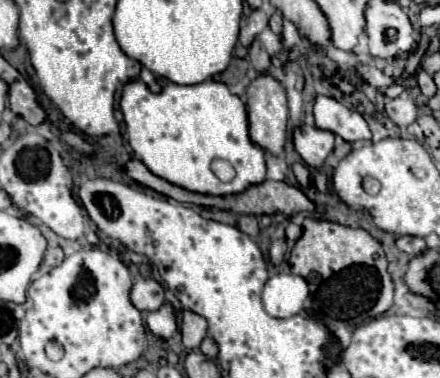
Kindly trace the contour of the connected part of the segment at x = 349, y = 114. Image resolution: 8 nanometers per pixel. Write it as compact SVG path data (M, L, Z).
M316 96L314 120L318 128L330 130L346 142L370 140L370 128L362 114L358 114L352 108L346 108L330 96Z

